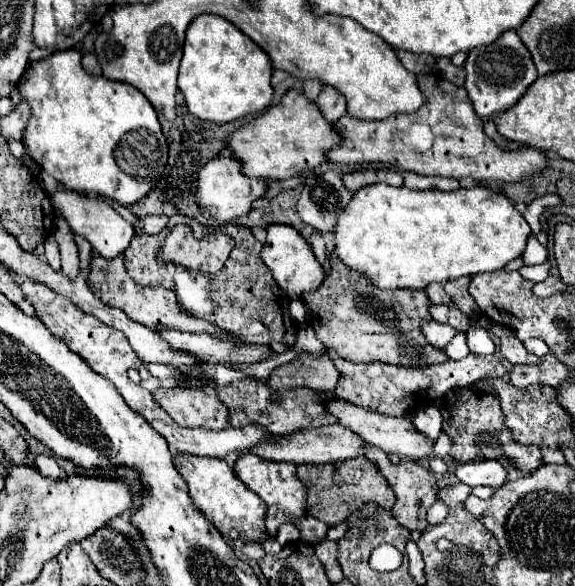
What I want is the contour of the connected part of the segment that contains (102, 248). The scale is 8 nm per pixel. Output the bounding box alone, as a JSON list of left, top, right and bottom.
[50,189,136,259]

